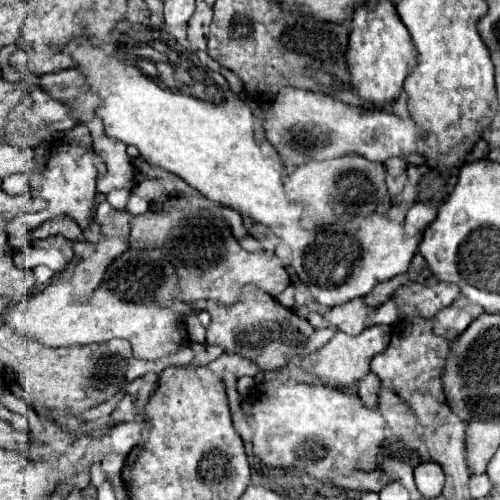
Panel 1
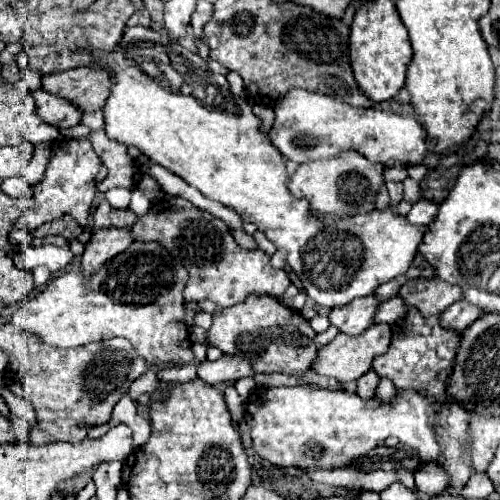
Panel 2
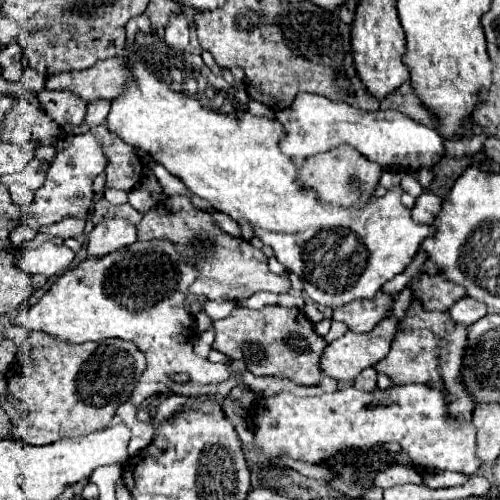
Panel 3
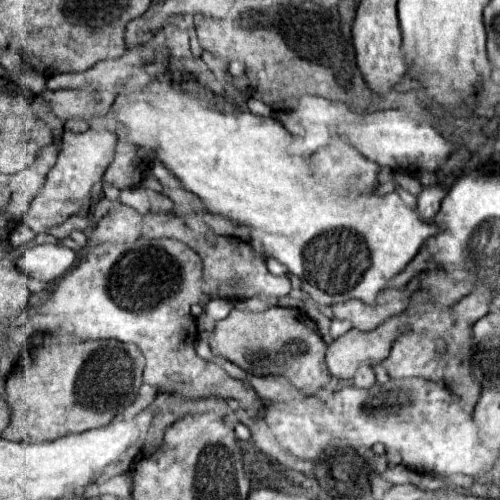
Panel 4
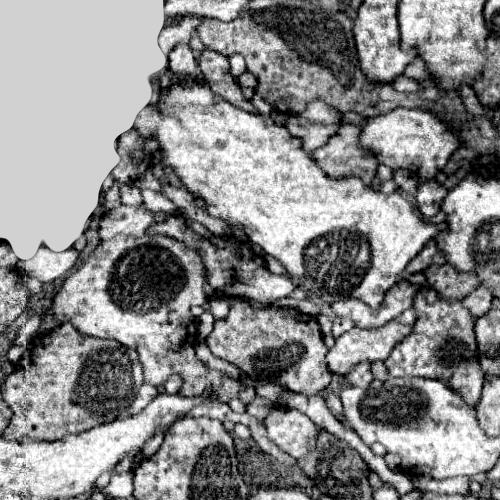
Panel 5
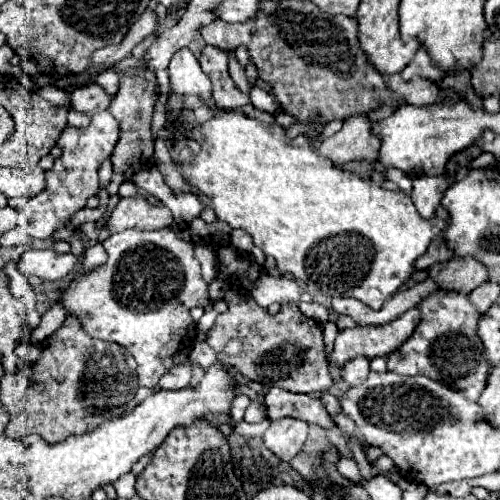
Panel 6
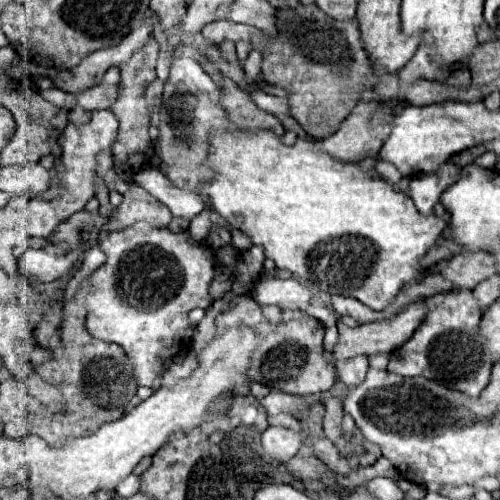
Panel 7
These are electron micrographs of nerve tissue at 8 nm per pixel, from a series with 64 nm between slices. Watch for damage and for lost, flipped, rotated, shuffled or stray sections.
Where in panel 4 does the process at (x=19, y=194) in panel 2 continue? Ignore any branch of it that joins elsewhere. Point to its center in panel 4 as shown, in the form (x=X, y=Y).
(x=19, y=204)

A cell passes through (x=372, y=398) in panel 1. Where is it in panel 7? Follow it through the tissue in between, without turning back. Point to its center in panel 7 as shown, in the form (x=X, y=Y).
(x=352, y=371)

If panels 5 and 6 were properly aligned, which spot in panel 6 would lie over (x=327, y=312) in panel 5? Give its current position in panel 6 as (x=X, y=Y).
(x=327, y=312)

